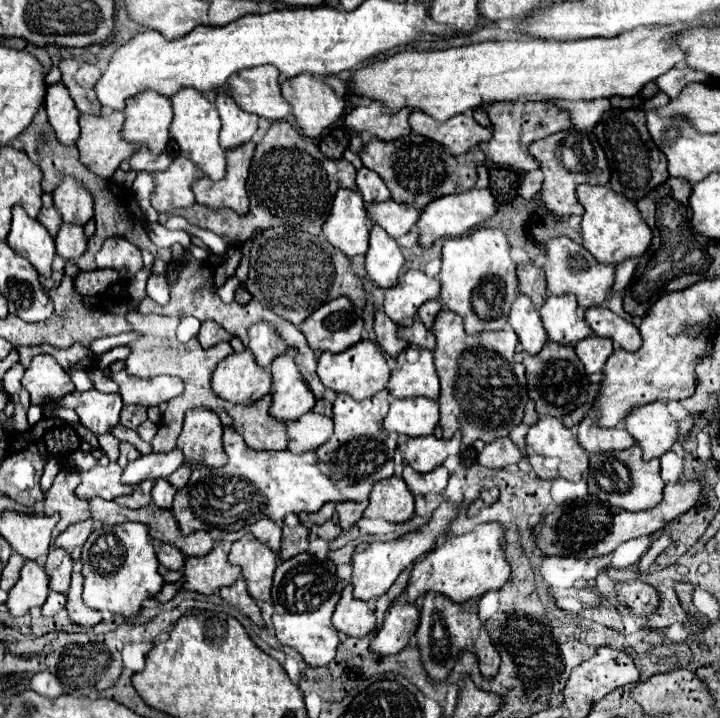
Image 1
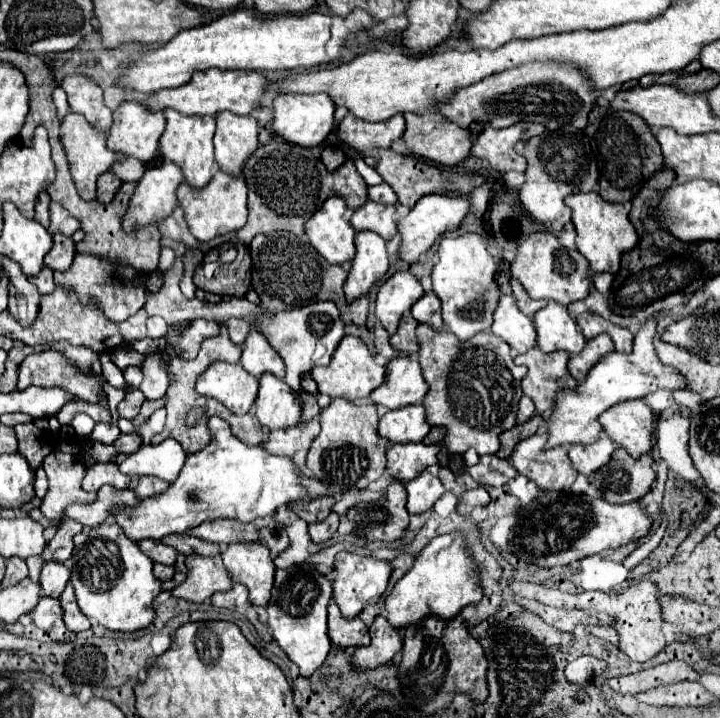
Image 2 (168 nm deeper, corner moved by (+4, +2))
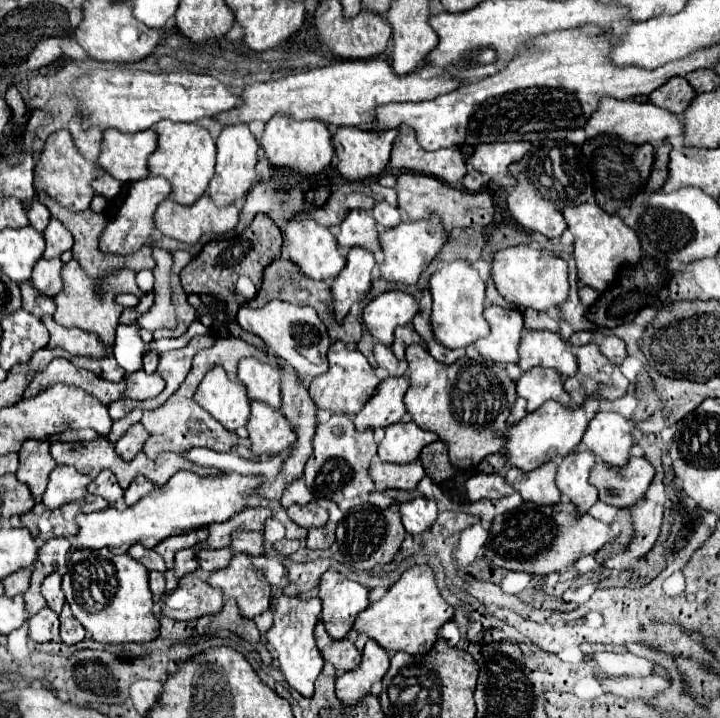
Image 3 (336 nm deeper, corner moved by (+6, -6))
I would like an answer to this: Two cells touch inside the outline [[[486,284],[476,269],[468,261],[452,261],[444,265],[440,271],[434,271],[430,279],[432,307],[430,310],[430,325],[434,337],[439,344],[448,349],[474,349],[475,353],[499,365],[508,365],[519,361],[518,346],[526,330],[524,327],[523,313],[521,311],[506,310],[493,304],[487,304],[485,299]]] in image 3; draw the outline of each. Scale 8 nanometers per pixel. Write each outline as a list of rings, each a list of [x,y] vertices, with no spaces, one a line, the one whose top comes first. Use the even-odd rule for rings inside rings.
[[[452,261],[440,271],[434,271],[429,291],[432,297],[430,325],[436,341],[443,347],[470,349],[475,341],[488,335],[489,325],[483,316],[487,305],[486,284],[468,261]]]
[[[487,304],[483,316],[489,325],[489,333],[475,341],[472,349],[479,356],[499,365],[517,363],[518,346],[526,332],[523,313],[518,309],[511,311]]]

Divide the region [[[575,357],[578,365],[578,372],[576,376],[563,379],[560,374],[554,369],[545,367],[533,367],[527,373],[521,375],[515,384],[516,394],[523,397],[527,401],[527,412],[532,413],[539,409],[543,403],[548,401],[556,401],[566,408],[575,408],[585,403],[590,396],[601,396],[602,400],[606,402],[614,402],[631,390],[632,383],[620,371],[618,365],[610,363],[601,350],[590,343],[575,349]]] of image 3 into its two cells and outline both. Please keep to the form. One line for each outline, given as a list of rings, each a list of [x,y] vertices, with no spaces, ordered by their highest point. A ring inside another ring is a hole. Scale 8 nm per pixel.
[[[590,343],[575,349],[575,357],[578,365],[578,372],[576,376],[570,376],[570,378],[563,379],[564,390],[570,395],[571,403],[573,408],[580,406],[585,403],[586,399],[590,396],[597,395],[601,396],[602,400],[606,402],[614,402],[631,390],[632,383],[627,379],[620,371],[618,365],[610,363],[601,350],[595,345]]]
[[[533,367],[521,375],[515,388],[517,396],[526,399],[530,413],[548,401],[556,401],[566,408],[573,406],[570,395],[564,390],[563,378],[554,369]]]

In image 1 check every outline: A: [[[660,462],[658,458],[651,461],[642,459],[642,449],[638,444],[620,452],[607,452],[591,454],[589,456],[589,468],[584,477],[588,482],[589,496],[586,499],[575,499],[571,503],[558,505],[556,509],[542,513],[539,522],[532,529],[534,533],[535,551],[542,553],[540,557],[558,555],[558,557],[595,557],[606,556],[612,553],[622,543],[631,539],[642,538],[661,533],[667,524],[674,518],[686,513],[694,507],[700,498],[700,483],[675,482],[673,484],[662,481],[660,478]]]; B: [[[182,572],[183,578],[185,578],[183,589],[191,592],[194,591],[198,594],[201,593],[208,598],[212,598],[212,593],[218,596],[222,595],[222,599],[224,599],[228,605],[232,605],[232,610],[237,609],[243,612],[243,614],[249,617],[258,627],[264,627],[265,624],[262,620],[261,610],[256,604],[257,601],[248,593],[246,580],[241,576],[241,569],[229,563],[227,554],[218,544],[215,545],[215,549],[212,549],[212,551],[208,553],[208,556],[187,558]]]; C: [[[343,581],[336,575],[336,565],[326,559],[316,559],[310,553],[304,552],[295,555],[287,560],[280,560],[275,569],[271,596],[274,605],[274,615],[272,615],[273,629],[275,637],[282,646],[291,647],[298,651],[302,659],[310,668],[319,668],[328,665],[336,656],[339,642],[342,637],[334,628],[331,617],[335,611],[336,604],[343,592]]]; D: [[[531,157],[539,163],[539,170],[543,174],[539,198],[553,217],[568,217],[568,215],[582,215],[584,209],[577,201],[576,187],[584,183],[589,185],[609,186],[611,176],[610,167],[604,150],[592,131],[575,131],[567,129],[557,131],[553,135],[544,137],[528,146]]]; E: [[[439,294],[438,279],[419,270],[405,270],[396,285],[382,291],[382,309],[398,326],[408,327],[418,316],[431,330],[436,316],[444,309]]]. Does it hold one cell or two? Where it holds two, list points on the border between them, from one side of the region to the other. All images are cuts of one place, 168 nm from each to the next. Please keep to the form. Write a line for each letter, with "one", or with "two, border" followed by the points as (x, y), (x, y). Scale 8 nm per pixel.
A: two, border (665, 485), (662, 496), (653, 507), (637, 511), (626, 510), (589, 495)
B: two, border (241, 576), (231, 584), (223, 586), (217, 593)
C: one
D: one
E: two, border (438, 298), (428, 299), (416, 311), (417, 315)

